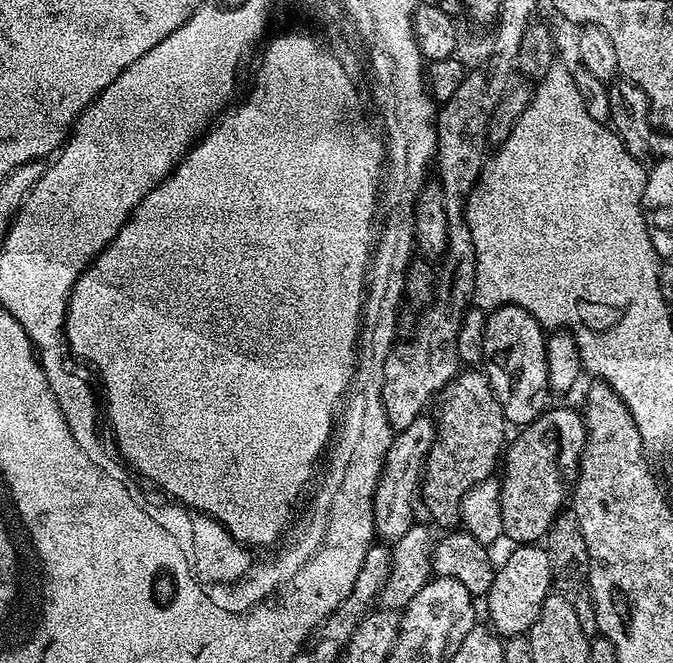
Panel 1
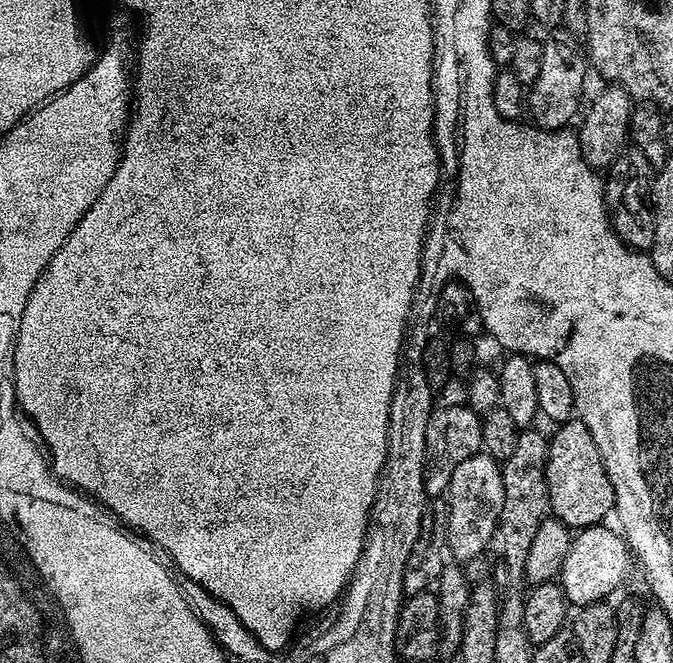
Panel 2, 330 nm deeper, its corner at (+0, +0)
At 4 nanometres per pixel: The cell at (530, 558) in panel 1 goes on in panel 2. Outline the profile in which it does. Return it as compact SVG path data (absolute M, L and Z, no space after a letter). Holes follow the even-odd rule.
M597 526L579 529L572 537L572 545L562 562L558 577L569 605L583 606L603 601L628 576L628 567L634 564L634 556L625 537L615 527Z

